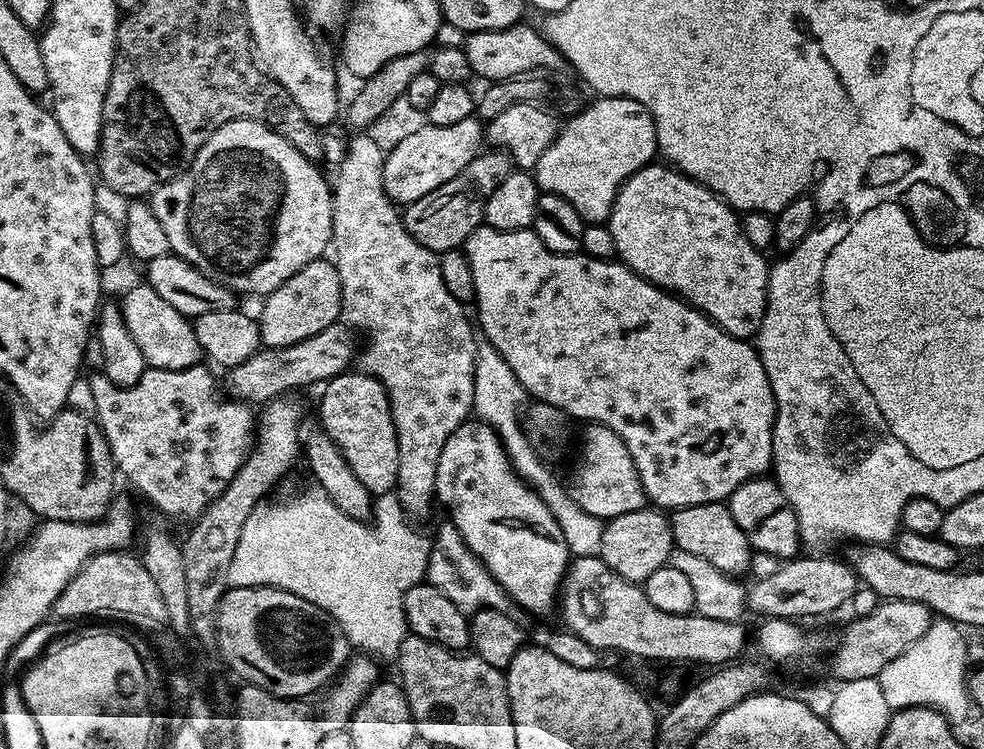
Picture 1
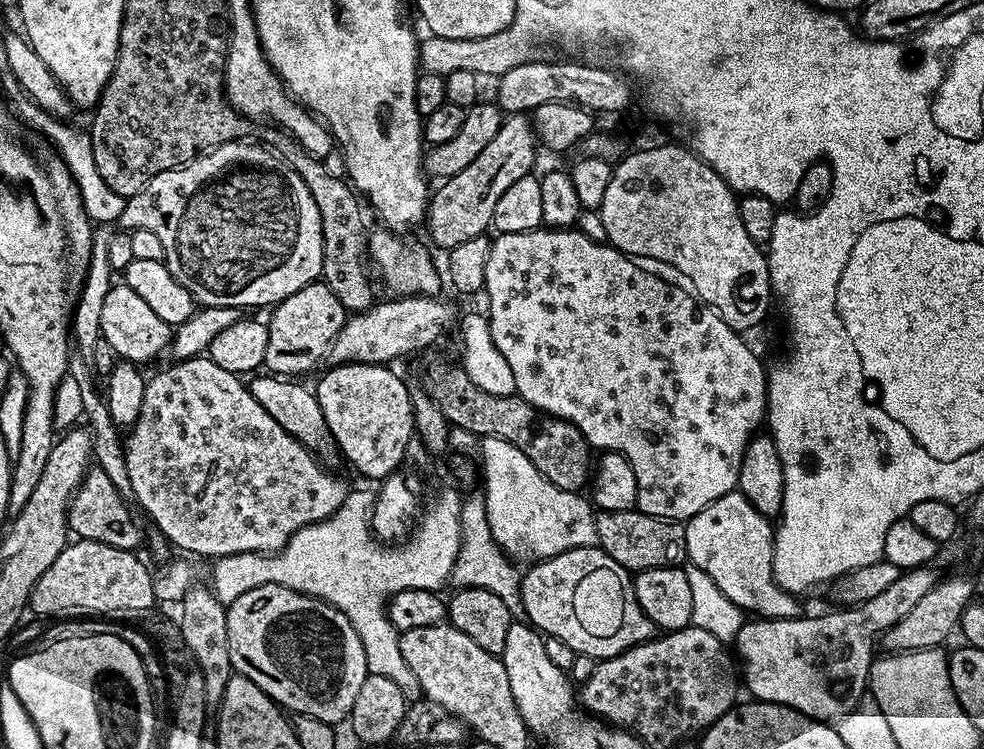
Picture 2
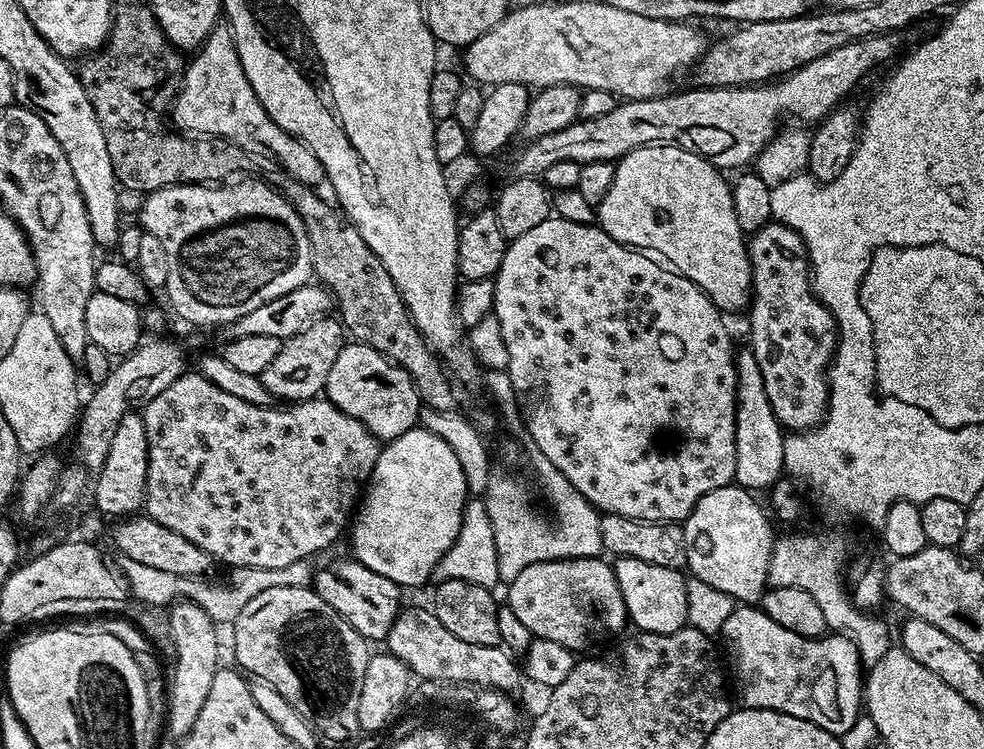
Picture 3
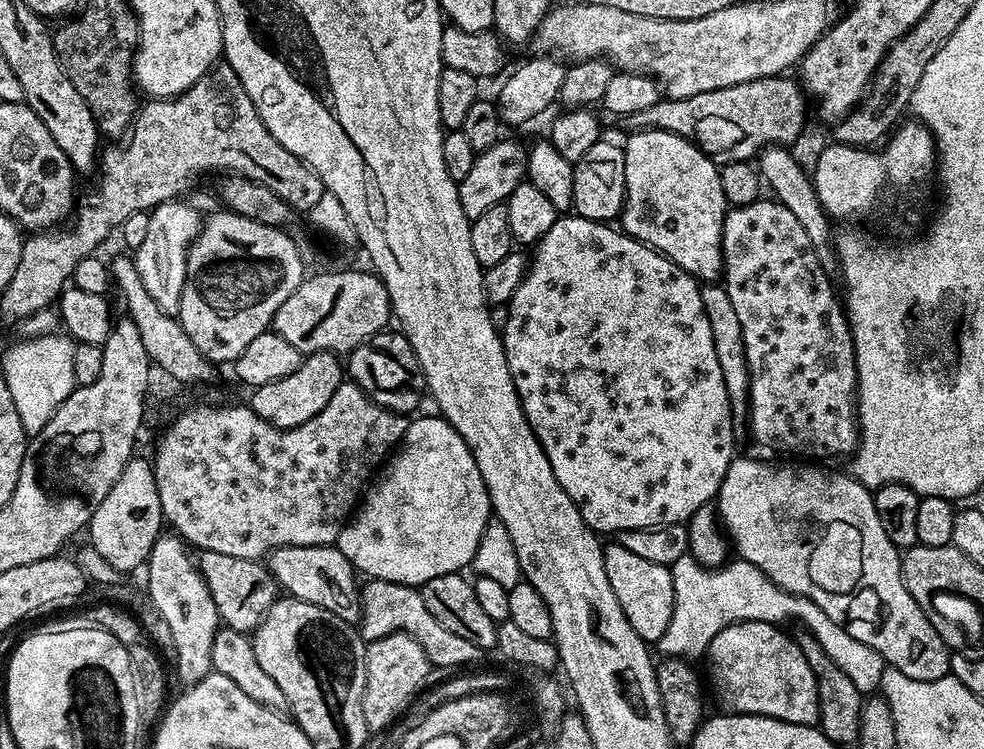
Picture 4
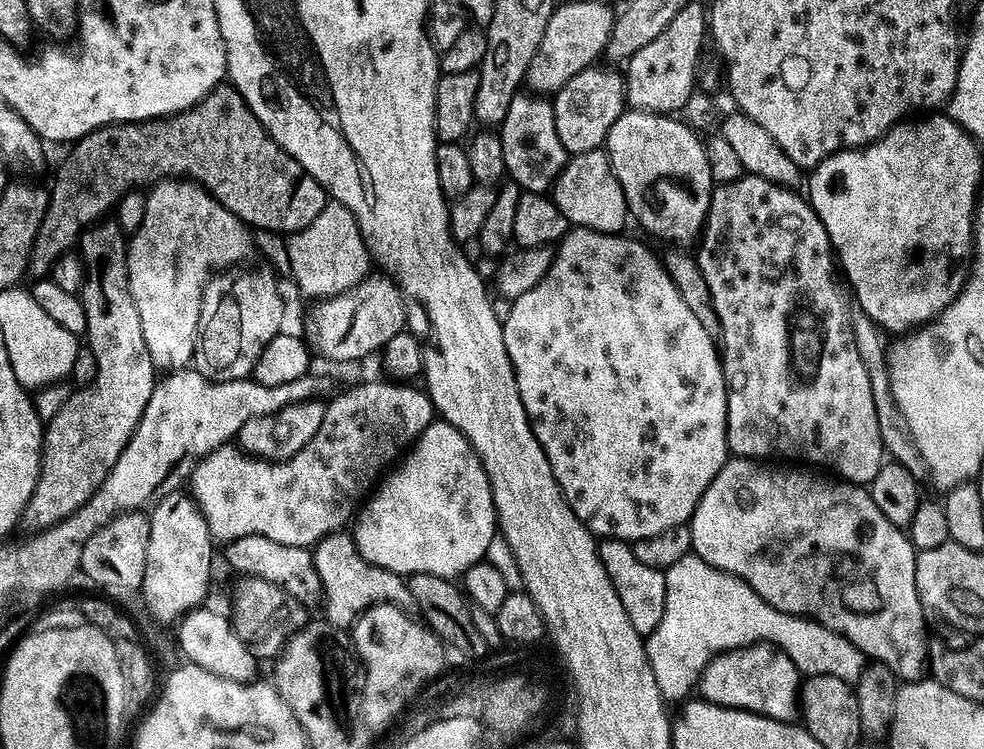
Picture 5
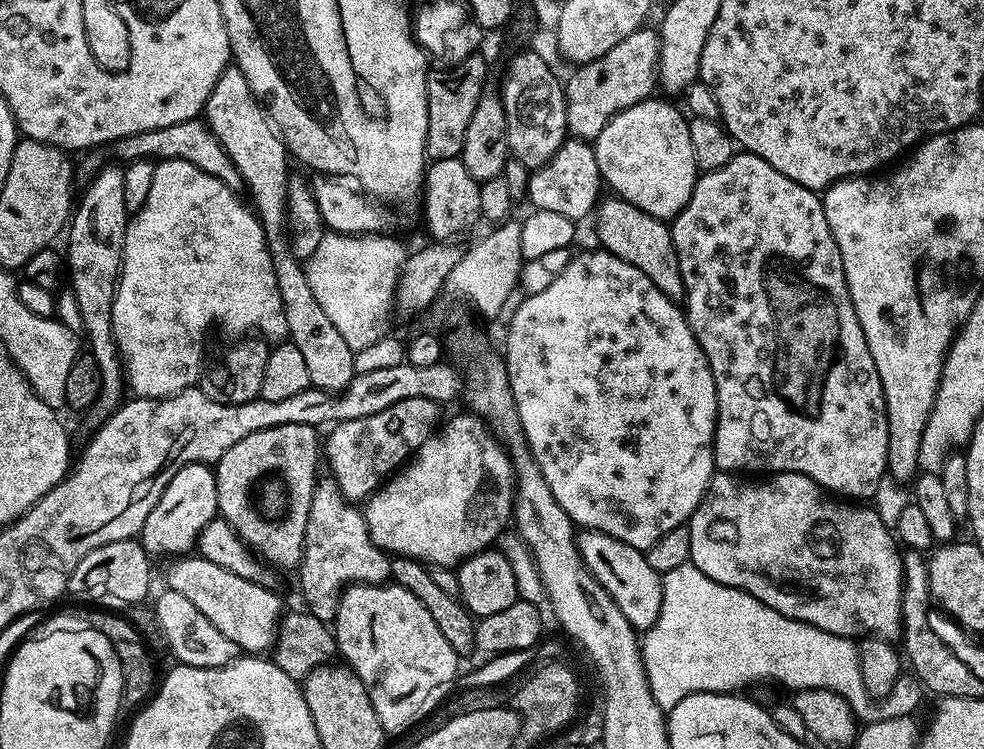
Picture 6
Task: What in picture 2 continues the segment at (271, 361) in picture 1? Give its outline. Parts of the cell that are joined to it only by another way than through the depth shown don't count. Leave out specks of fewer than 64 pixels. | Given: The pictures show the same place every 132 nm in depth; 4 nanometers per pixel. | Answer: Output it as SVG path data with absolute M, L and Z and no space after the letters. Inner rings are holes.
M401 296L399 298L388 298L385 304L375 303L365 312L349 315L345 319L342 330L332 343L330 360L333 365L337 364L382 364L391 365L391 360L399 356L408 356L411 352L420 352L431 344L436 344L448 331L455 329L458 324L458 311L450 301L440 296Z

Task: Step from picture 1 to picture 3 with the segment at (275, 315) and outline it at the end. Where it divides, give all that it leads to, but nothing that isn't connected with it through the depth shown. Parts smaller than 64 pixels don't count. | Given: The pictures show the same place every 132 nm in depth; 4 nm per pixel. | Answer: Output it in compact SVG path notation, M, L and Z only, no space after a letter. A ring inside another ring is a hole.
M339 319L315 320L310 326L306 326L306 330L281 343L278 358L274 358L274 362L270 362L266 370L262 370L260 380L268 393L280 402L299 402L319 397L326 386L330 366L334 366L334 361L344 349L345 343L346 329Z

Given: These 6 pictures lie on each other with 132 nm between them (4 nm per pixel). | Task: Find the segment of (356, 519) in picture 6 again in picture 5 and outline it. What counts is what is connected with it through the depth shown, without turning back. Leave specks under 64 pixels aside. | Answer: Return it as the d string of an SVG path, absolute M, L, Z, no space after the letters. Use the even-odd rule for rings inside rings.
M341 530L322 538L311 549L311 554L324 591L323 615L335 628L351 629L359 616L375 604L394 604L405 610L413 607L407 579L398 572L366 562L366 558L358 554L356 541L347 531Z

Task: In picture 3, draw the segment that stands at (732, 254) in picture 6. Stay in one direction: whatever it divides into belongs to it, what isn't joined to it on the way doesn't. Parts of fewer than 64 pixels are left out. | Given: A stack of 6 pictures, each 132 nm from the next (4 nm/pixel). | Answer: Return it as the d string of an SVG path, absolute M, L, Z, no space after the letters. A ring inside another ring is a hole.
M770 222L762 230L751 233L747 246L750 270L752 271L752 303L747 309L746 317L748 316L748 332L752 335L750 347L754 358L758 358L758 367L762 369L762 382L766 385L766 398L770 398L770 406L774 409L774 414L778 418L781 428L789 433L815 430L823 424L824 416L828 412L828 369L832 363L832 356L836 353L838 339L836 320L832 316L832 311L817 298L816 292L812 288L812 269L808 267L808 251L802 238L794 230L790 230L784 224Z

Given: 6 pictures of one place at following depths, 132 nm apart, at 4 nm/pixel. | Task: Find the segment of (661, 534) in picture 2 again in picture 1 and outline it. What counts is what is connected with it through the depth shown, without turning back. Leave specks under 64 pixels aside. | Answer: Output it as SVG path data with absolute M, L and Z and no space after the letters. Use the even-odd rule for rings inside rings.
M645 506L605 523L599 557L606 566L610 566L610 570L614 570L614 574L632 584L643 585L654 570L665 567L671 561L673 551L671 519L655 507Z

